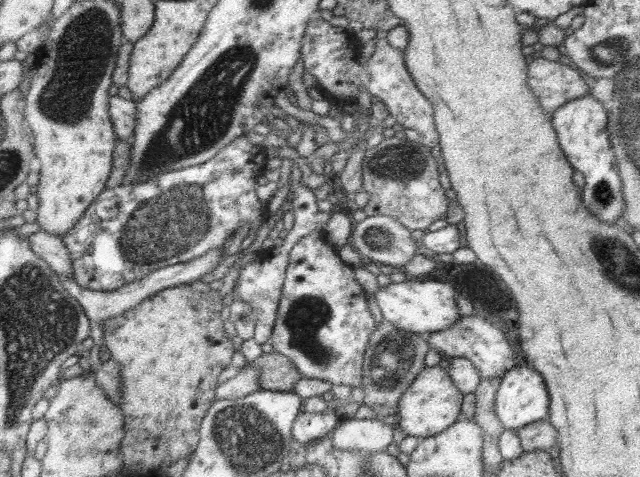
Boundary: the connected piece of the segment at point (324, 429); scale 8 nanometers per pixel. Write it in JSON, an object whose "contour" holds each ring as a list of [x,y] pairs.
{"contour":[[[334,407],[323,413],[301,411],[293,424],[292,436],[298,443],[305,445],[315,444],[317,441],[326,442],[342,419]]]}

